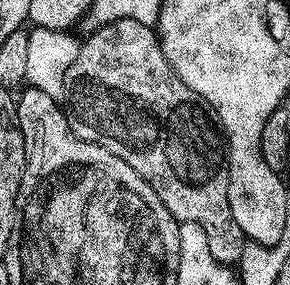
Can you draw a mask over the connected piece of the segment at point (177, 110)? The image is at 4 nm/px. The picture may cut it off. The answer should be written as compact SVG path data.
M119 19L115 23L107 23L103 28L88 34L81 41L81 50L79 55L75 55L75 63L71 63L71 67L67 67L65 86L61 92L60 100L63 102L67 123L79 139L90 141L99 147L107 147L107 151L111 151L111 155L119 155L119 159L123 159L123 163L127 163L127 167L135 170L153 188L155 195L159 195L159 199L165 204L167 211L171 211L171 215L177 218L178 222L199 223L209 240L211 255L215 255L215 259L220 265L233 267L240 262L247 238L243 235L243 231L239 231L239 223L235 223L235 219L231 219L231 203L227 203L229 159L222 130L205 100L195 91L191 91L191 87L187 87L187 83L183 83L183 79L179 79L179 75L175 75L171 63L167 63L167 55L163 55L154 26L135 23L135 19Z

